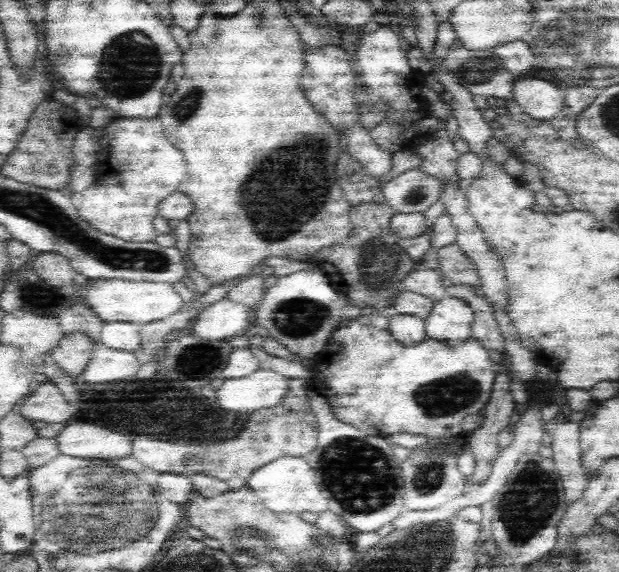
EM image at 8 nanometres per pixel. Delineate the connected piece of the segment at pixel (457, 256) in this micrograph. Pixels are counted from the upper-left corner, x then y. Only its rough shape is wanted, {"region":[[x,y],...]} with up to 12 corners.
{"region":[[456,243],[439,248],[440,273],[483,296],[476,265]]}

